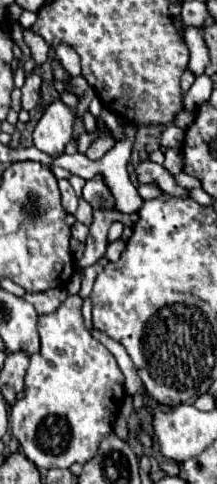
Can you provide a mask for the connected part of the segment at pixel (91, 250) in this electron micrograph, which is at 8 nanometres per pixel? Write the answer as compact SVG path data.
M104 209L104 211L94 211L94 221L90 225L90 235L86 239L86 251L82 255L82 259L78 261L80 267L88 267L94 265L106 251L108 247L108 229L110 223L120 219L120 215L116 211Z

